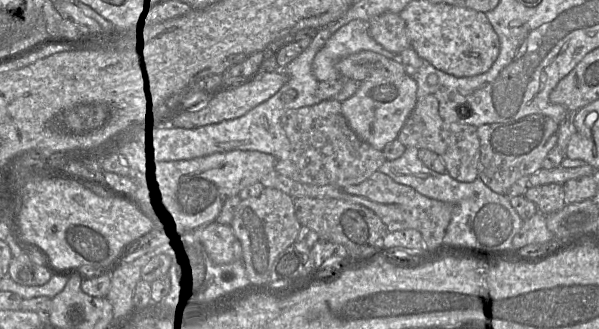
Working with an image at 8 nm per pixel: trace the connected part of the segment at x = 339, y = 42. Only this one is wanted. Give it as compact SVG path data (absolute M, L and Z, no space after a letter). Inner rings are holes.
M359 19L352 20L352 21L350 21L349 23L347 23L346 25L342 26L341 28L339 28L339 29L327 40L327 42L325 43L325 45L324 45L324 46L318 51L318 53L315 55L314 60L313 60L313 62L312 62L312 73L313 73L314 77L315 77L319 82L322 82L322 81L332 81L332 80L337 80L337 79L351 80L351 79L345 79L344 77L342 77L342 76L340 75L340 73L339 73L338 70L337 70L337 63L338 63L341 59L343 59L343 58L345 58L345 57L347 57L347 56L349 56L349 55L358 53L358 52L360 52L360 51L365 51L365 50L366 50L366 51L372 51L372 52L375 52L375 53L379 53L379 54L385 56L386 58L394 59L394 60L399 60L399 55L396 55L396 54L394 54L394 53L392 53L392 52L386 50L385 48L383 48L380 44L378 44L378 43L371 37L371 35L369 34L369 23L370 23L369 21L365 21L365 20L359 20Z

